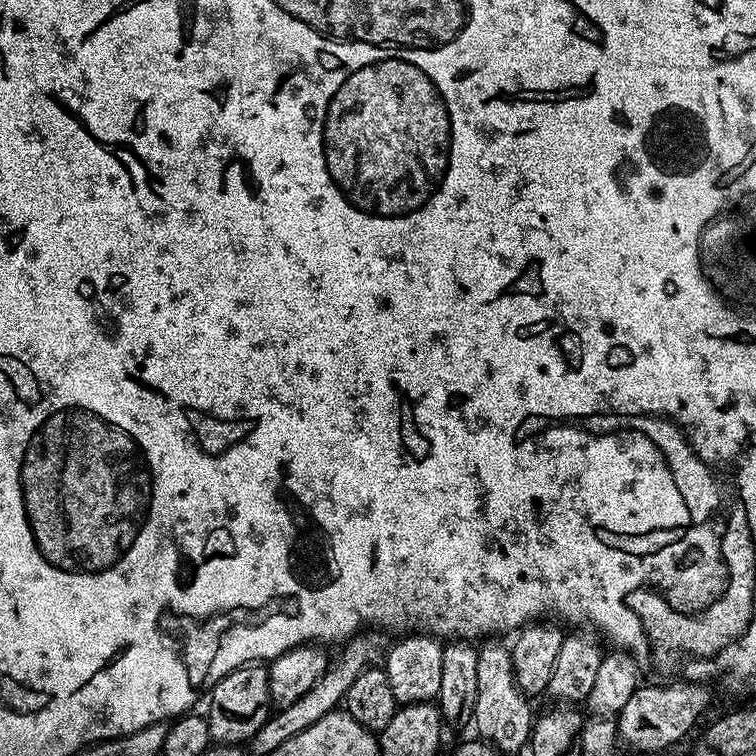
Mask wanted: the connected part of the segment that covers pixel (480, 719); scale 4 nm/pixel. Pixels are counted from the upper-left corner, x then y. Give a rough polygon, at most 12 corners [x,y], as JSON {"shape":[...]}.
{"shape":[[487,641],[477,658],[474,724],[497,751],[531,739],[511,651]]}

